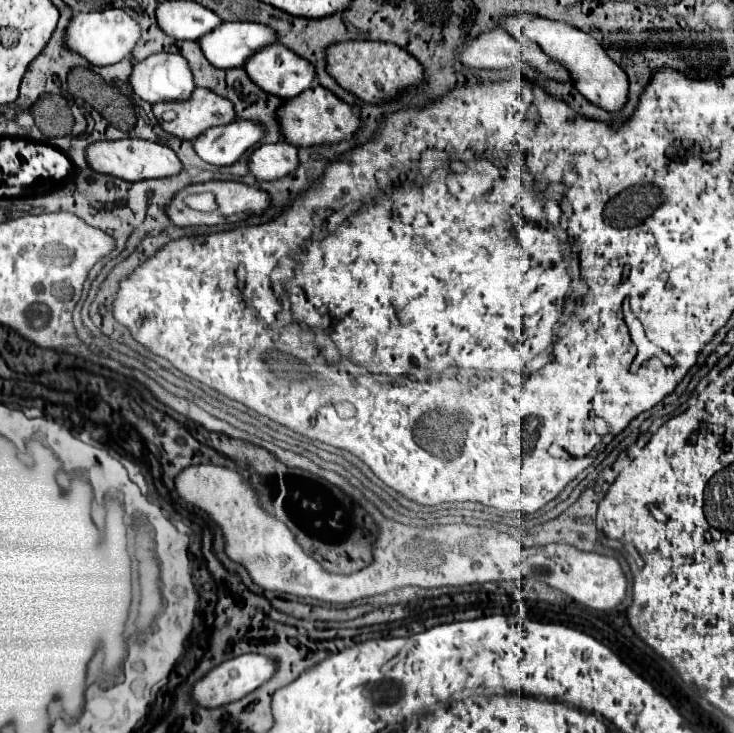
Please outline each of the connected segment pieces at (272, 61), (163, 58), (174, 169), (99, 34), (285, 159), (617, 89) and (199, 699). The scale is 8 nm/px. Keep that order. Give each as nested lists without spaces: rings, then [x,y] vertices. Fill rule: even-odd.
[[[273,42],[271,46],[263,46],[261,50],[257,50],[253,56],[249,56],[249,60],[243,64],[243,70],[247,72],[247,76],[265,92],[275,94],[279,98],[291,98],[301,90],[307,90],[309,86],[317,86],[317,78],[315,78],[315,70],[313,66],[309,66],[309,62],[305,62],[303,58],[297,58],[297,54],[293,54],[289,48]]]
[[[153,54],[133,64],[129,84],[133,92],[147,102],[163,102],[171,98],[189,98],[195,90],[189,64],[179,54]]]
[[[127,138],[127,140],[97,140],[87,146],[87,164],[91,170],[101,174],[111,174],[129,182],[147,180],[147,178],[165,178],[173,176],[181,170],[181,162],[173,150],[169,150],[163,144],[139,140],[139,138]]]
[[[111,8],[103,12],[87,12],[87,14],[75,12],[65,28],[63,46],[89,60],[93,66],[109,66],[123,58],[129,58],[133,46],[137,44],[137,38],[139,38],[137,22],[133,22],[133,18],[123,10]]]
[[[287,142],[261,144],[249,158],[249,172],[259,180],[275,180],[295,172],[299,164],[297,148]]]
[[[511,14],[511,16],[503,16],[499,26],[503,26],[505,32],[509,32],[513,38],[521,38],[527,36],[533,42],[537,42],[541,46],[541,50],[545,54],[549,54],[549,58],[553,58],[555,62],[559,62],[569,76],[573,78],[573,86],[593,104],[605,108],[607,112],[617,112],[625,106],[627,100],[627,74],[605,54],[603,46],[599,40],[595,40],[593,36],[577,30],[571,24],[565,22],[557,22],[557,20],[549,20],[537,14]]]
[[[241,654],[237,658],[231,658],[231,660],[225,660],[225,662],[217,664],[215,668],[209,670],[209,674],[199,678],[191,688],[191,700],[197,706],[203,706],[203,708],[225,706],[229,702],[235,702],[235,700],[243,698],[245,694],[253,692],[255,688],[259,688],[265,680],[269,680],[273,676],[273,670],[275,670],[273,660],[269,660],[261,654]]]

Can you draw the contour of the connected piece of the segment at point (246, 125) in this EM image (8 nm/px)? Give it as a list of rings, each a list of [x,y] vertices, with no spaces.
[[[233,120],[229,124],[211,126],[205,132],[201,132],[193,140],[193,148],[195,148],[197,156],[203,158],[205,162],[209,162],[213,166],[227,166],[227,164],[237,162],[245,150],[253,148],[261,140],[261,134],[263,134],[261,126],[253,126],[253,122],[245,122],[245,120]]]

